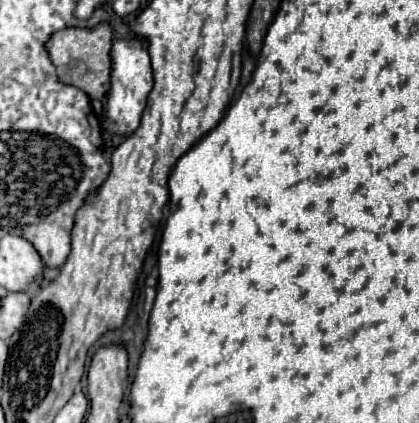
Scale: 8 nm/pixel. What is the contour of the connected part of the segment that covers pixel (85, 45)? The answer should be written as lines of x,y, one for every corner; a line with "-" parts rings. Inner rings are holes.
99,23
91,29
71,27
55,33
47,43
47,49
51,61
57,65
59,79
67,85
83,89
91,99
103,99
109,93
109,75
111,75
109,51
113,47
113,39
115,39
113,27
109,23

